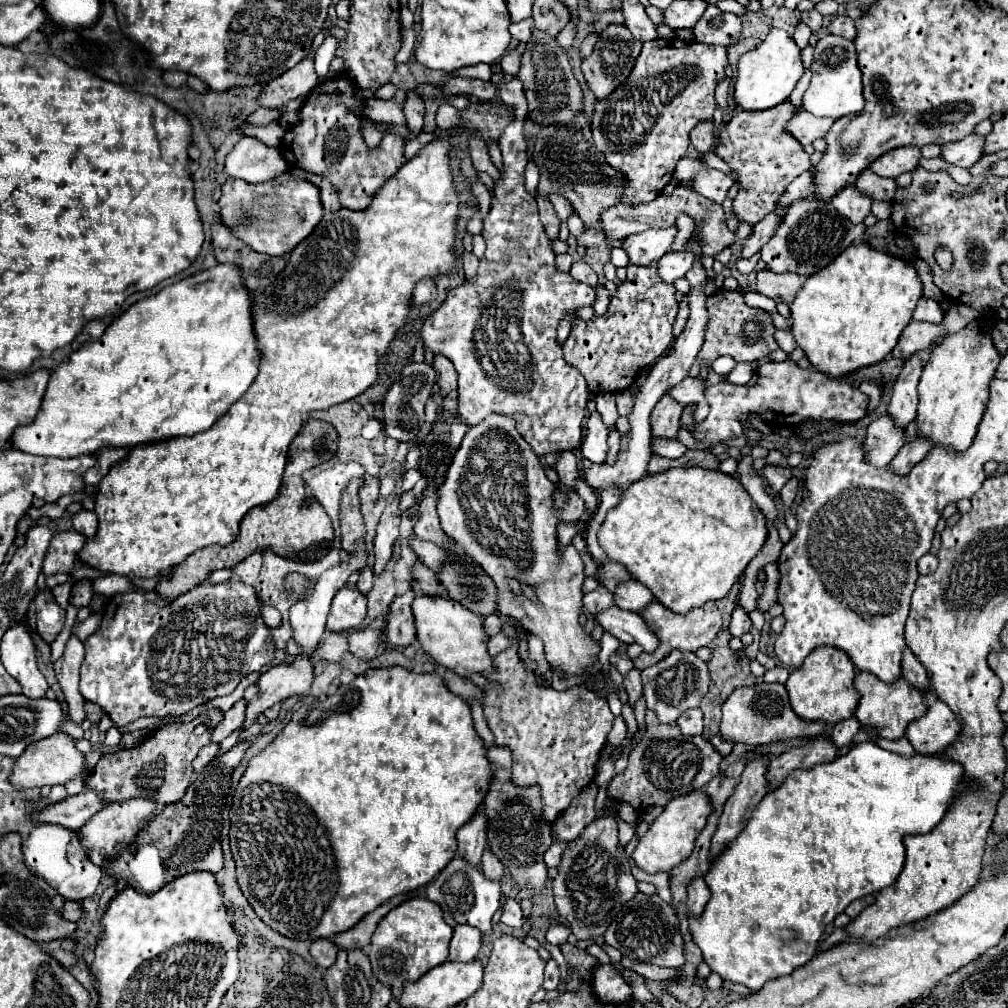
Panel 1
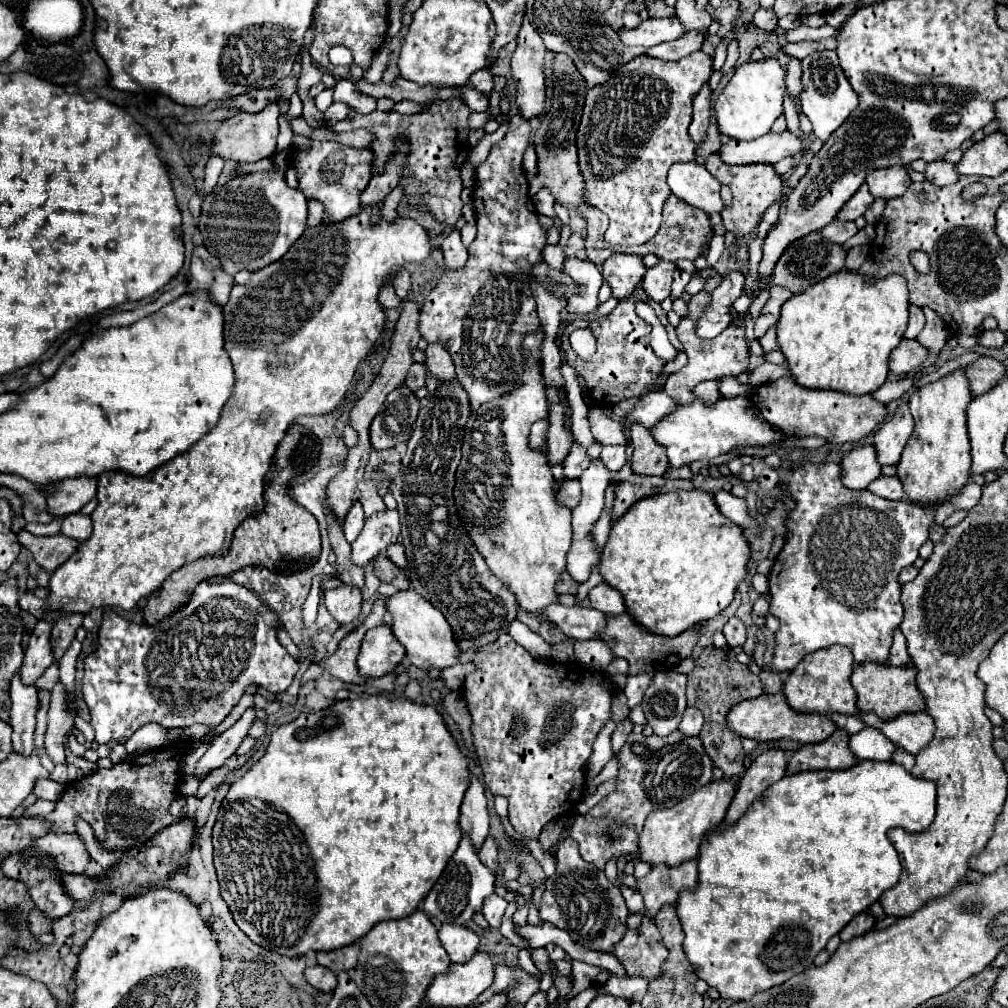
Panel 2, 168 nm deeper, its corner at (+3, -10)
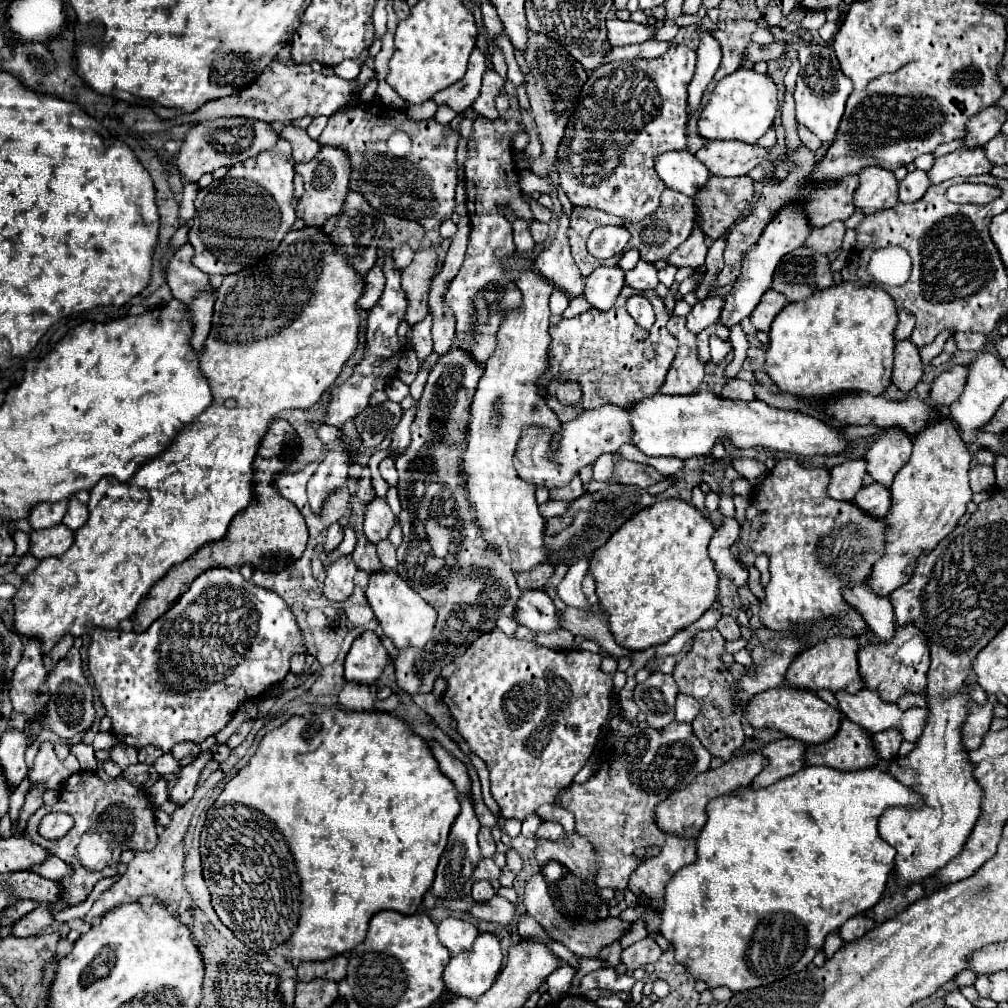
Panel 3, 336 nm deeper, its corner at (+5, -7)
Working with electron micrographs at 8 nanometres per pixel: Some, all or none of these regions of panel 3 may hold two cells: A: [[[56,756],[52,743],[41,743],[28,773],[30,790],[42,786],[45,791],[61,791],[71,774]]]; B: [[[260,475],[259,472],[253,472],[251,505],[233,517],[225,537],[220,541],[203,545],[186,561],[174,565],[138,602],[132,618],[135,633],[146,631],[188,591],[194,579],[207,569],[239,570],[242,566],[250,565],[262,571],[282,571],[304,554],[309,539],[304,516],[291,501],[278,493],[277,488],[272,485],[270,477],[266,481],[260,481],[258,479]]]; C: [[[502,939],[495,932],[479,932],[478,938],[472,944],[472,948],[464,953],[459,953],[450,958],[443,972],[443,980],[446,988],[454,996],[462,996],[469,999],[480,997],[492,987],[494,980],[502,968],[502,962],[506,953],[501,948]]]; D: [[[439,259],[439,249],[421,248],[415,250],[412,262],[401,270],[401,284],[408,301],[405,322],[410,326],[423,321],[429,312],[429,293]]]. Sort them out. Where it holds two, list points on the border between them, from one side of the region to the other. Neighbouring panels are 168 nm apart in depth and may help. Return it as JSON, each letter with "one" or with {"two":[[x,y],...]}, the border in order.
{"A":"one","B":"one","C":"one","D":"one"}

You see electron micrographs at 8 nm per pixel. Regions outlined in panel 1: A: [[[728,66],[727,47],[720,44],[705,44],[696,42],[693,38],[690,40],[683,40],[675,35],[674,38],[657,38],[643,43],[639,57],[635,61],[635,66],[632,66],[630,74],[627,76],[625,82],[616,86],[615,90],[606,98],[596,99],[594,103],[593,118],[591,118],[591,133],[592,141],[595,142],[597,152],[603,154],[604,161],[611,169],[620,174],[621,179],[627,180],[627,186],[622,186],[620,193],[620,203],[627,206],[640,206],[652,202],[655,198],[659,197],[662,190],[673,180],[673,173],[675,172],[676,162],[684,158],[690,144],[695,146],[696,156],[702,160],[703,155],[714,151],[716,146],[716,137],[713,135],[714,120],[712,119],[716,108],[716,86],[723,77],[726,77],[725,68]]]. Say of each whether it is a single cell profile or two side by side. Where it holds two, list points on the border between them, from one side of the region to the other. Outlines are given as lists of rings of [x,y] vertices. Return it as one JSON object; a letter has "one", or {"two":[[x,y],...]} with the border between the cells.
{"A":{"two":[[711,119],[707,118],[700,121],[688,133],[690,143]]}}

